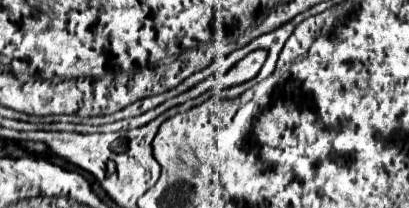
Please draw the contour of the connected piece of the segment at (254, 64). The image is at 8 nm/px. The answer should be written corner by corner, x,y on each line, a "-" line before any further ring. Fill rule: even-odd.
256,50
256,52
250,52
246,58
242,58
242,60
238,62
240,84
246,82
246,80
252,80
252,78
260,72
264,60
266,60
266,50

